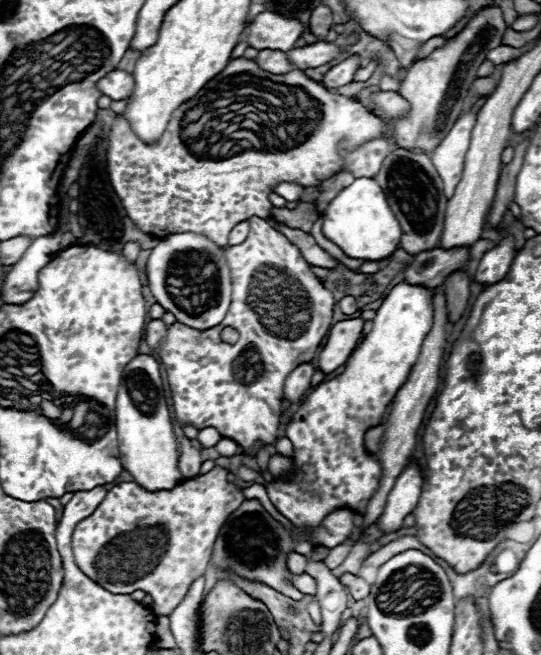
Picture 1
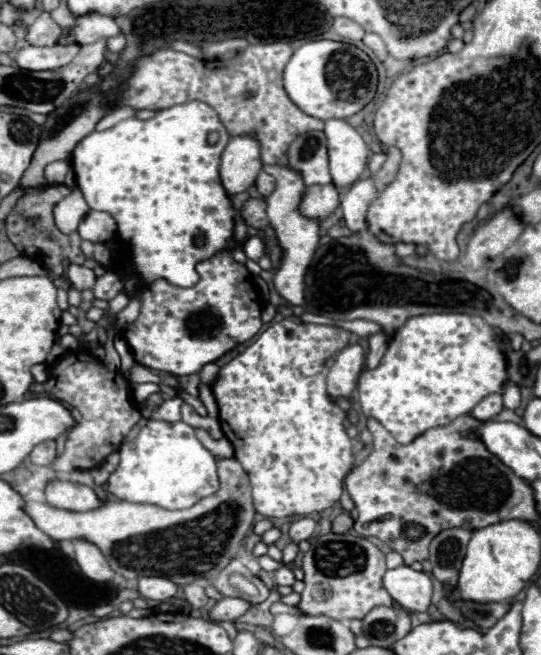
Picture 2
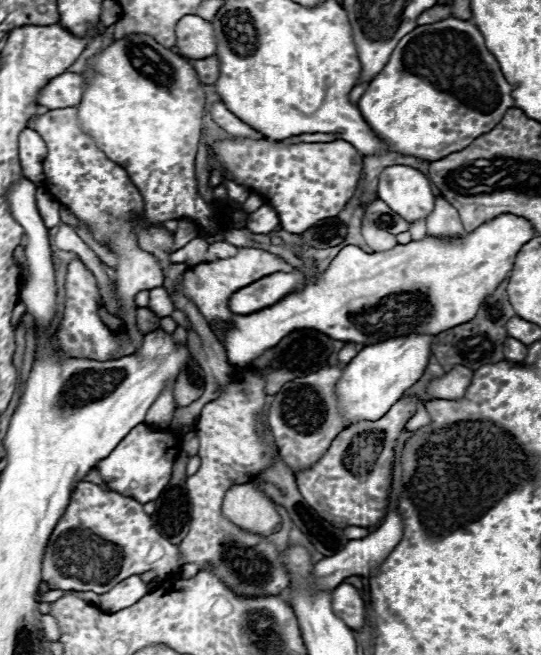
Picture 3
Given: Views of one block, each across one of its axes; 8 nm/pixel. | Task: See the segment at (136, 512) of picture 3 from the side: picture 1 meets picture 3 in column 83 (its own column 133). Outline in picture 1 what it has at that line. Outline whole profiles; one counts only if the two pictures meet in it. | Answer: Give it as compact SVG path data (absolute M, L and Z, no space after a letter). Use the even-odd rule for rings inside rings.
M214 466L206 474L184 478L172 490L146 492L136 482L120 482L112 486L100 506L74 528L72 554L76 564L88 578L92 578L112 594L130 594L134 590L144 590L154 600L154 614L168 616L182 602L192 580L204 574L222 524L244 502L242 490L234 488L226 480L226 476L226 468Z

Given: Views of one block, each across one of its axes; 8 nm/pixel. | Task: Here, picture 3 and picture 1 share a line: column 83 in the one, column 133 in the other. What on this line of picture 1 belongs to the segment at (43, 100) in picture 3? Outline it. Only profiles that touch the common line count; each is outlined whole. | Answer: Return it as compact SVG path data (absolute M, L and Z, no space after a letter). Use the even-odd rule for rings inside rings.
M112 70L112 74L106 74L96 86L112 100L128 100L134 92L134 76L124 70Z

